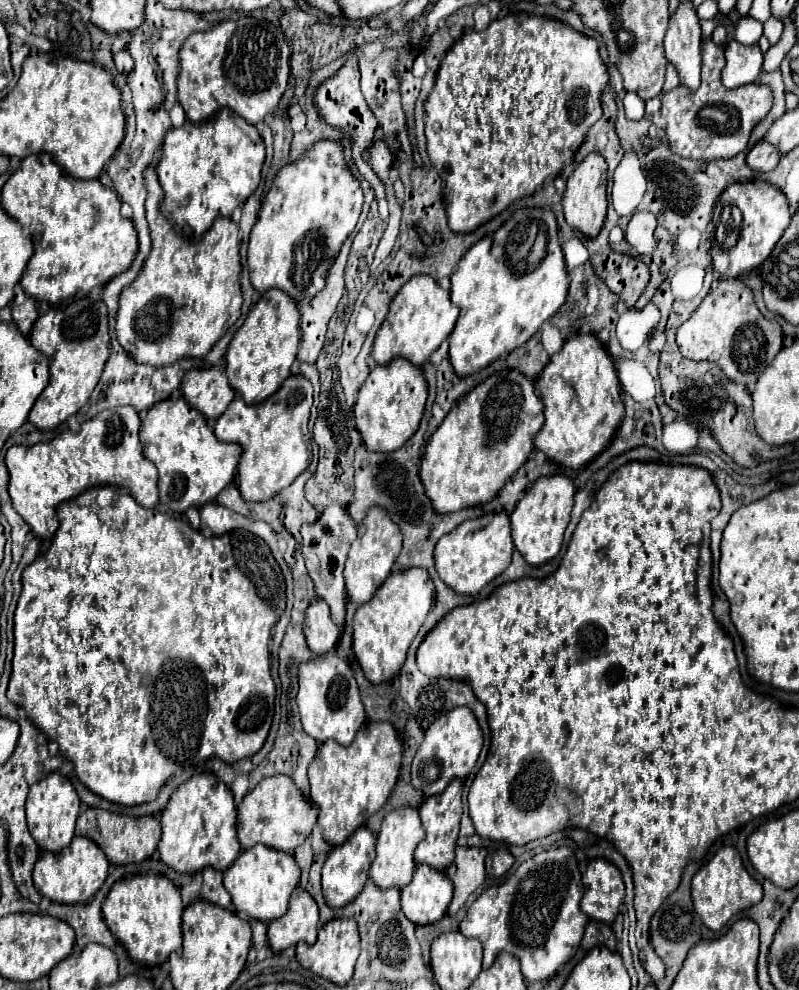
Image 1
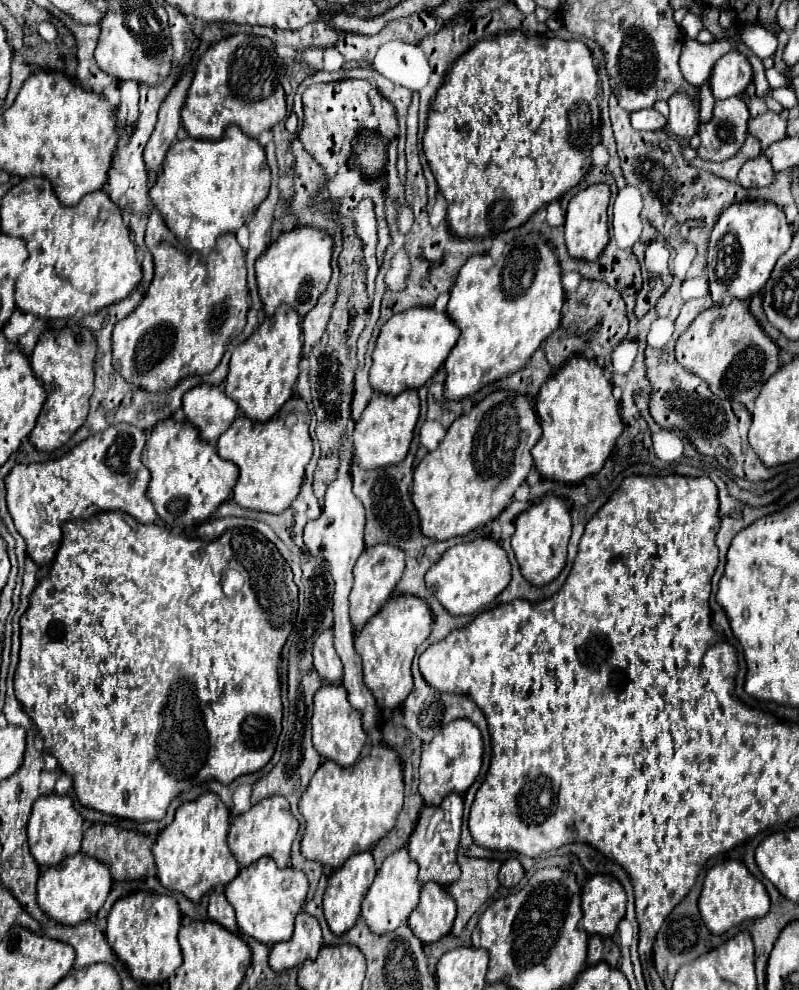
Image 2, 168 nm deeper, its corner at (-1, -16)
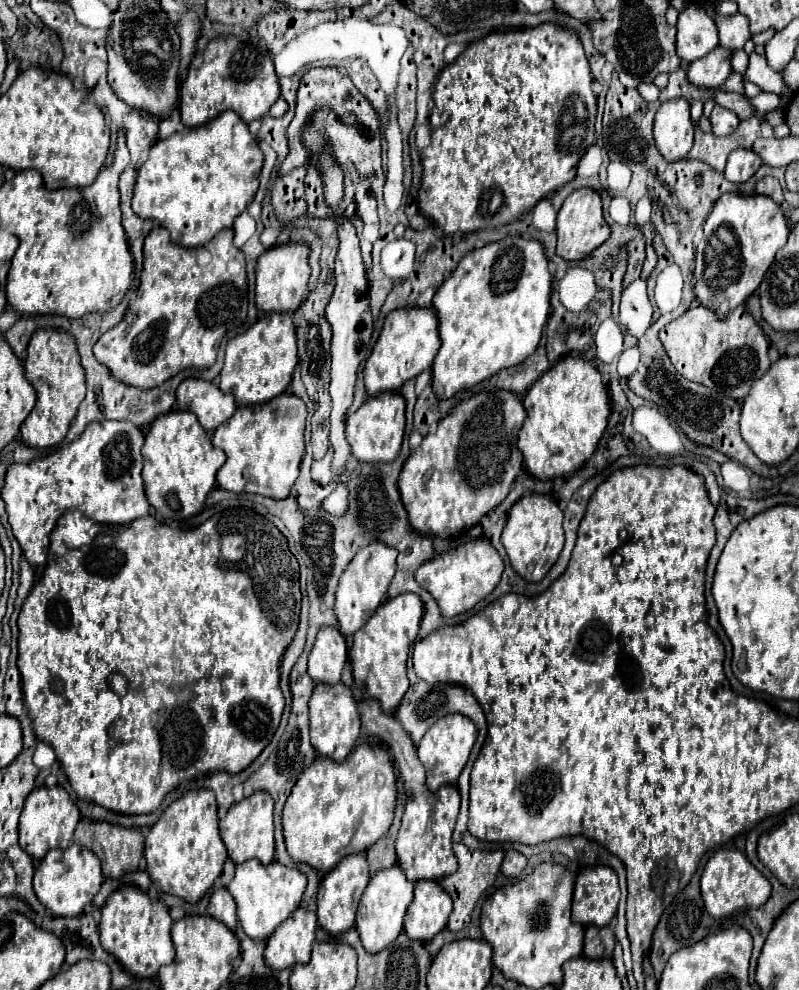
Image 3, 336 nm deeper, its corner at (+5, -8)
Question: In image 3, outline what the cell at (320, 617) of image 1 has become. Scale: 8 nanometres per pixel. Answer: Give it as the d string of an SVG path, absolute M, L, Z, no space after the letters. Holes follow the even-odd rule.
M321 628L309 654L309 676L315 682L339 684L347 664L347 642L337 628Z

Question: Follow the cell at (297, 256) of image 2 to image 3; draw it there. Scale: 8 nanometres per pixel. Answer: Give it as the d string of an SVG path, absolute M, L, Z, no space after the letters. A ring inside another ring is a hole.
M285 244L269 248L257 262L257 308L265 312L295 312L309 292L309 248L301 244Z

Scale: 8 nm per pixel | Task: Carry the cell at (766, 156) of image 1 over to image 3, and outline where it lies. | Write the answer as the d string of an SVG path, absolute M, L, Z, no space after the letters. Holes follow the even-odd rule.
M735 150L727 158L723 176L727 176L727 180L731 182L747 182L759 170L761 164L763 162L753 150Z

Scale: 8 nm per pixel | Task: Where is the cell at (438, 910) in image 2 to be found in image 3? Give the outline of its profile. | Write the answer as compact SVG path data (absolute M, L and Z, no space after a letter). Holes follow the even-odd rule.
M435 880L415 882L415 898L405 916L405 934L411 940L427 942L439 934L451 914L451 896Z

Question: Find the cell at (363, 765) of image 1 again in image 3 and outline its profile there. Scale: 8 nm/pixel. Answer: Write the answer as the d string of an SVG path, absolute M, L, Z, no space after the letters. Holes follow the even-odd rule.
M363 744L357 746L351 752L351 756L347 756L347 760L343 762L333 762L331 758L317 756L311 768L305 768L303 776L299 776L281 812L287 852L295 862L309 864L319 872L331 872L341 858L355 852L365 852L371 844L375 844L375 840L387 834L393 822L395 802L397 802L397 774L387 748Z

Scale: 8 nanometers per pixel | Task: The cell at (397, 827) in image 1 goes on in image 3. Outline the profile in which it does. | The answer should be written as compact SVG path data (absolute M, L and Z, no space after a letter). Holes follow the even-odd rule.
M395 864L393 868L381 870L371 878L369 886L361 896L361 904L357 910L357 926L355 926L359 930L361 944L367 952L371 954L381 952L383 948L387 948L387 944L395 942L395 936L399 936L399 932L403 930L403 918L411 900L413 900L413 882L409 882L403 876L403 870L399 868L399 864Z

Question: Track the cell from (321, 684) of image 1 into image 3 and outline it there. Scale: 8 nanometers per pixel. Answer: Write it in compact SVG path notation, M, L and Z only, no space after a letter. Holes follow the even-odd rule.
M317 684L315 692L309 700L309 718L311 718L311 744L317 750L319 756L331 758L335 762L341 762L347 758L347 754L353 750L359 730L361 730L361 720L357 712L357 702L353 700L353 692L349 688L347 696L347 686L345 684Z

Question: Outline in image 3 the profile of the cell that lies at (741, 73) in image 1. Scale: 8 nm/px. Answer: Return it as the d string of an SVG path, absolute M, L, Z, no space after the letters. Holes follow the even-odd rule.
M715 48L711 54L687 66L687 80L695 88L715 88L723 84L731 72L731 50Z

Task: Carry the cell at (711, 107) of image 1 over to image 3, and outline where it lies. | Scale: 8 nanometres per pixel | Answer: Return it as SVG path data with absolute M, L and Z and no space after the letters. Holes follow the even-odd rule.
M715 106L711 112L711 124L713 124L713 132L717 136L727 136L737 128L739 118L735 116L735 112L721 108L721 106Z

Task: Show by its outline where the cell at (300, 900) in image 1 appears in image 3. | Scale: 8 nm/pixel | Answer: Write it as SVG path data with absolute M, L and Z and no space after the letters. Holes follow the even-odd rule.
M297 908L267 940L265 964L273 970L285 970L295 964L305 964L315 942L315 928L315 912Z

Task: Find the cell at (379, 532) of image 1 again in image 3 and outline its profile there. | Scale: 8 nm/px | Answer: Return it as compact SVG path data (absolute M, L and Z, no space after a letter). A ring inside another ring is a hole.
M375 542L361 548L355 554L355 558L347 564L345 572L339 578L337 598L335 598L335 614L339 620L339 632L343 636L353 636L359 628L363 628L365 622L373 616L373 612L379 608L379 604L385 602L389 582L395 574L395 560L397 560L395 548Z

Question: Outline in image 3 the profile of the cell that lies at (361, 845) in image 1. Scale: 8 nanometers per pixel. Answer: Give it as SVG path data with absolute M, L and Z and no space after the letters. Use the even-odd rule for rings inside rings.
M351 854L345 856L321 882L321 888L317 892L317 922L319 926L333 934L333 936L341 936L347 930L351 930L355 926L355 912L361 900L363 890L369 884L369 864L365 854Z

